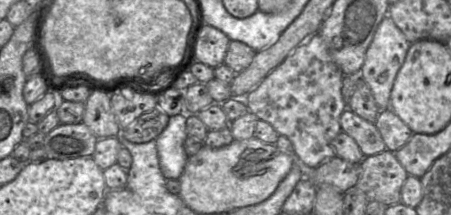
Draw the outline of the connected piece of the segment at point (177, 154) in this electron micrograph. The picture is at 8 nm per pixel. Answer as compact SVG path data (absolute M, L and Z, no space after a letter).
M178 114L170 116L166 128L155 139L160 170L166 180L178 180L181 176L188 155L184 149L186 117L195 114Z

